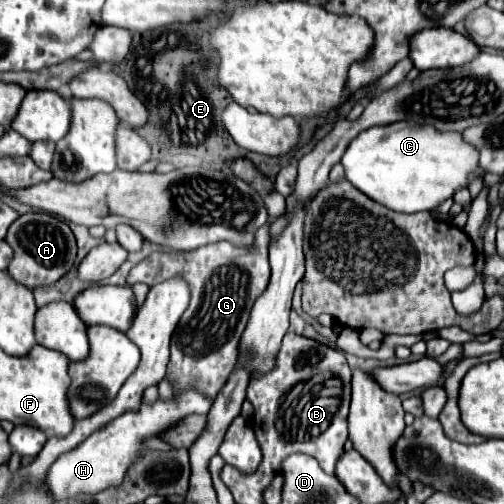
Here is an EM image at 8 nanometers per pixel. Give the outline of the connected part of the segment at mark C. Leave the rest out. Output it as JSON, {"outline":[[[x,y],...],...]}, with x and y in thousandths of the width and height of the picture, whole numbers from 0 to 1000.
{"outline":[[[788,240],[764,252],[752,248],[712,264],[688,292],[677,323],[685,331],[685,355],[692,355],[712,379],[720,379],[740,399],[792,423],[859,419],[879,399],[895,395],[911,375],[931,371],[935,351],[958,355],[966,343],[950,327],[950,300],[935,284],[927,284],[915,264],[871,260],[859,248],[819,248],[812,240]]]}

